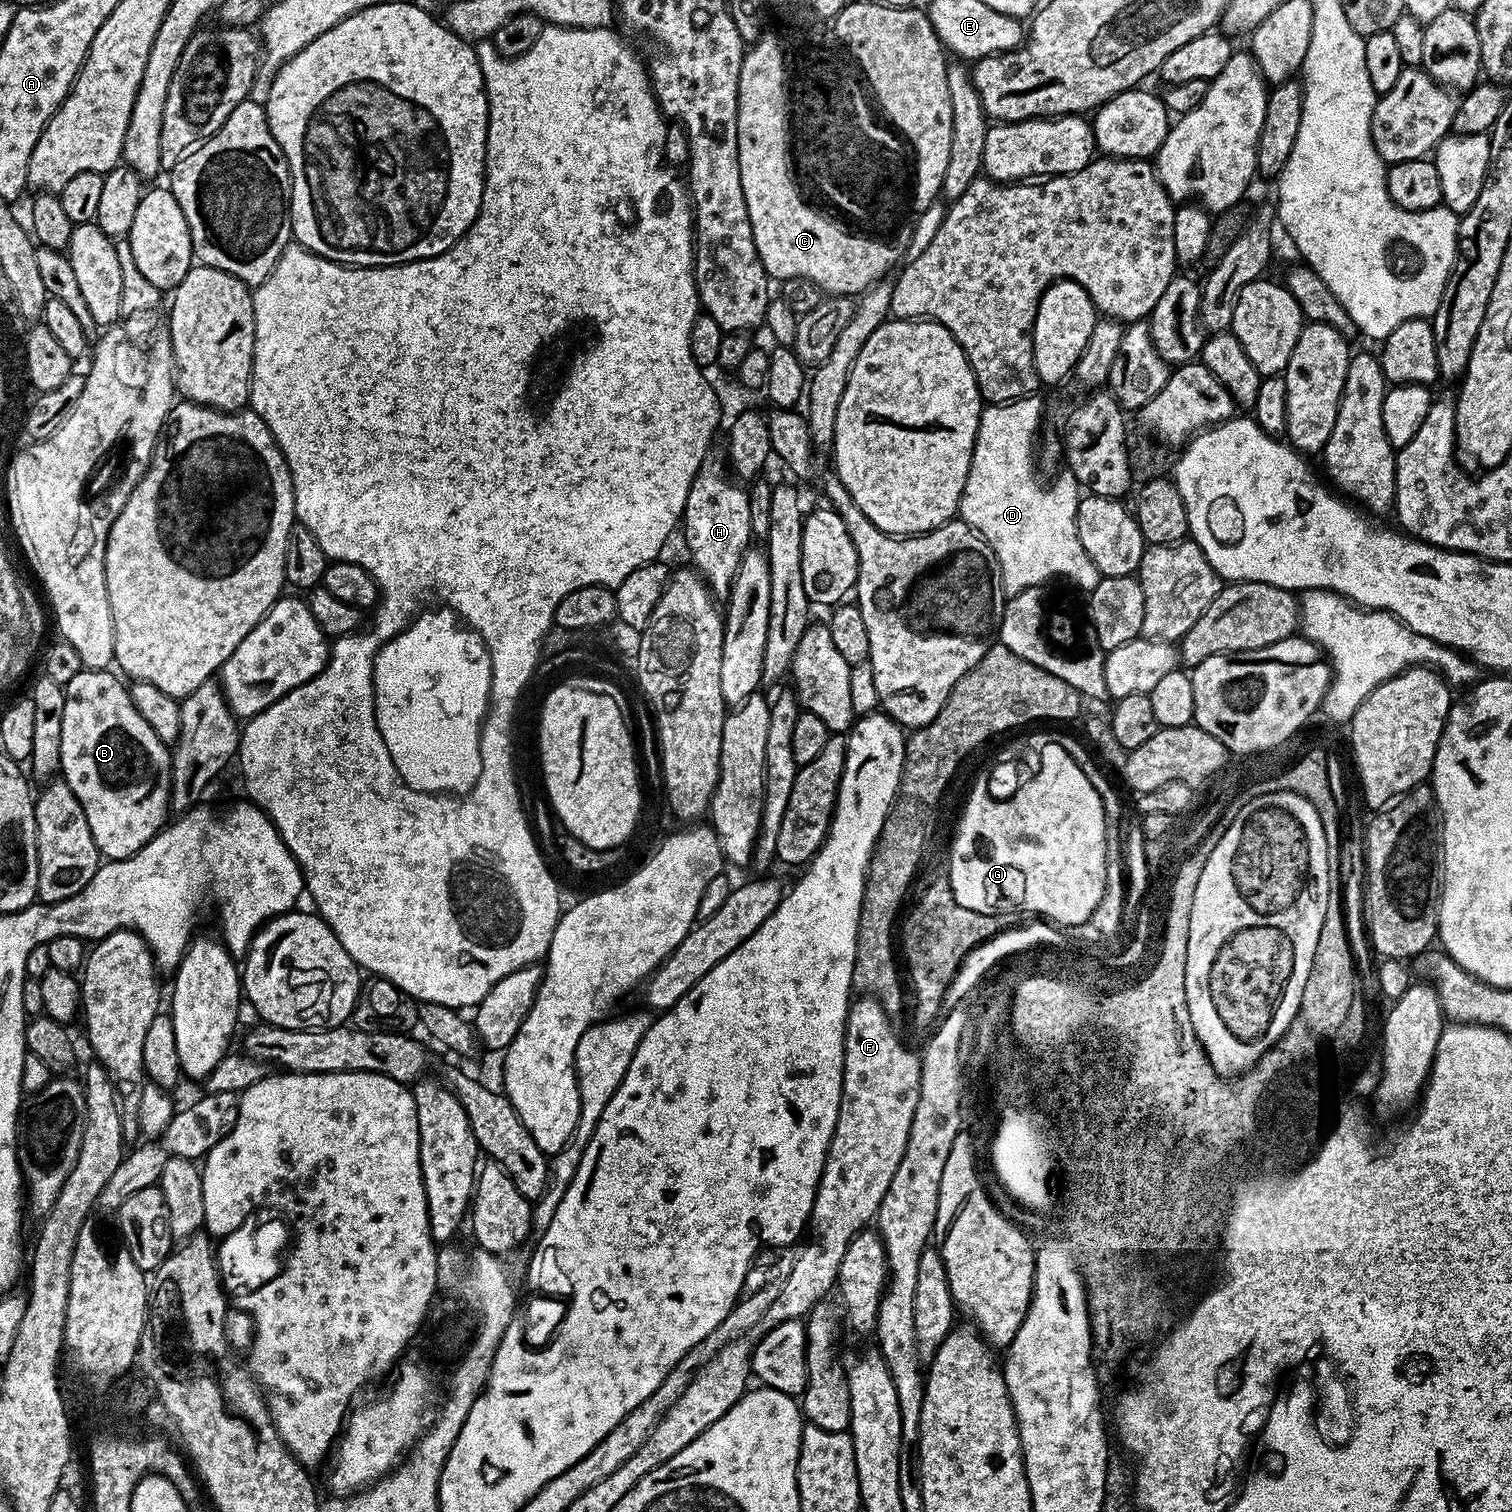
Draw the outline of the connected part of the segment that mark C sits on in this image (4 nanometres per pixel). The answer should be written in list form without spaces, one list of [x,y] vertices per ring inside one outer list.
[[[757,40],[744,53],[742,70],[738,78],[738,166],[742,174],[742,194],[746,194],[746,210],[750,214],[750,226],[754,230],[754,246],[758,246],[758,258],[762,258],[762,266],[767,270],[769,277],[773,281],[783,282],[790,278],[806,278],[813,280],[819,286],[821,293],[834,296],[855,297],[857,294],[865,292],[870,285],[877,280],[883,280],[889,275],[888,271],[896,264],[896,259],[902,256],[902,250],[907,249],[911,231],[906,231],[896,239],[895,242],[885,242],[874,240],[871,236],[858,236],[854,232],[848,232],[840,227],[833,218],[822,218],[822,214],[809,201],[803,200],[792,188],[792,180],[788,180],[788,152],[784,152],[784,76],[780,76],[780,48],[776,48],[776,40]]]

